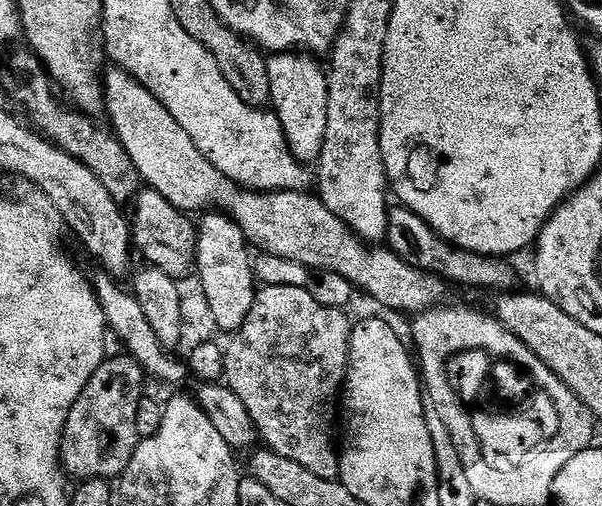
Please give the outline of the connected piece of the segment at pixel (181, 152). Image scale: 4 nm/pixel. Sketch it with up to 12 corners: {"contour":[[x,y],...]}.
{"contour":[[129,73],[103,76],[140,178],[189,215],[223,211],[249,246],[338,271],[384,309],[449,286],[370,247],[319,196],[236,185]]}

